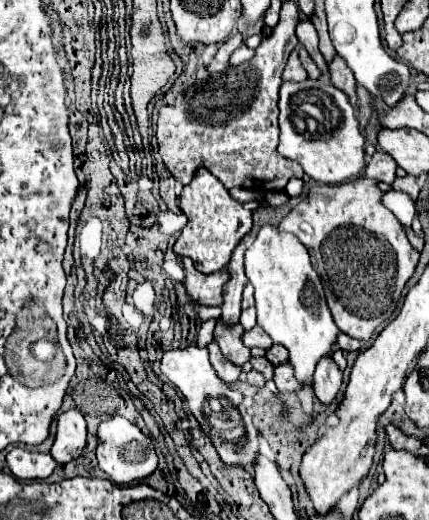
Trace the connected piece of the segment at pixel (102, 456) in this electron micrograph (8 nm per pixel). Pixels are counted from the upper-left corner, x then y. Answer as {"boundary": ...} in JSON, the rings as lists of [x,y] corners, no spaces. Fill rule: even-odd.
{"boundary":[[[115,415],[111,419],[105,419],[99,425],[97,435],[101,439],[101,443],[97,447],[97,461],[99,461],[99,467],[109,475],[109,479],[113,483],[129,485],[133,481],[147,479],[151,473],[155,473],[159,459],[157,459],[155,447],[153,447],[153,439],[149,435],[145,435],[133,421],[121,417],[121,415]]]}

